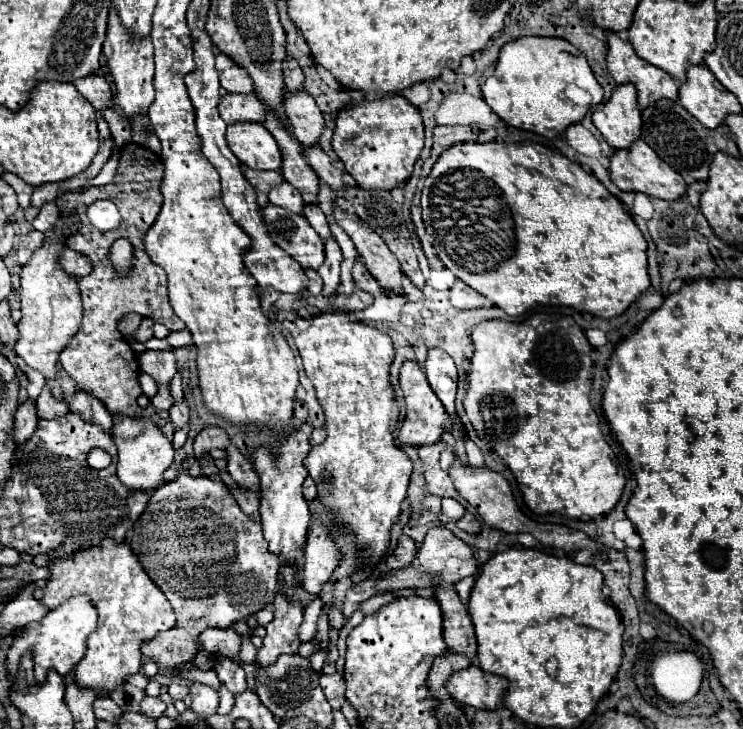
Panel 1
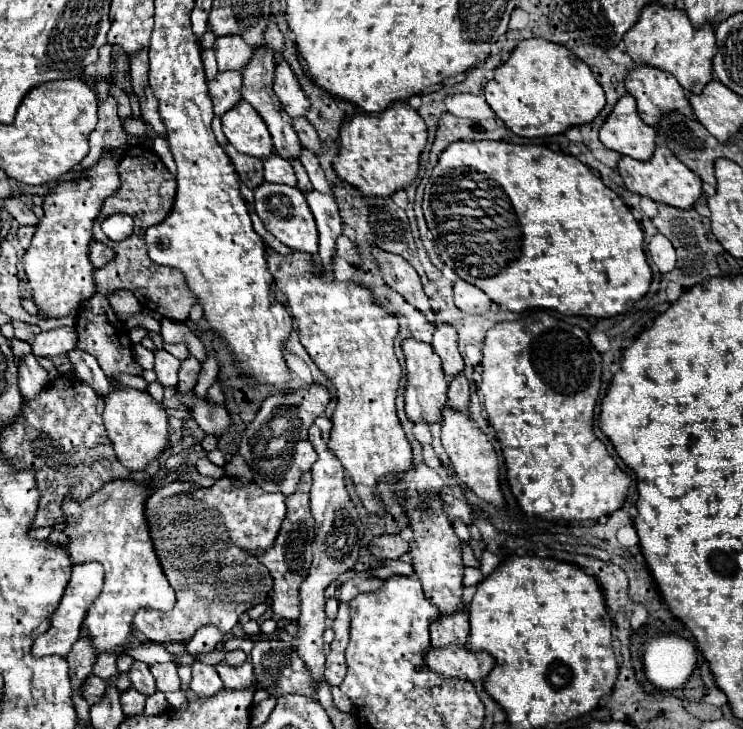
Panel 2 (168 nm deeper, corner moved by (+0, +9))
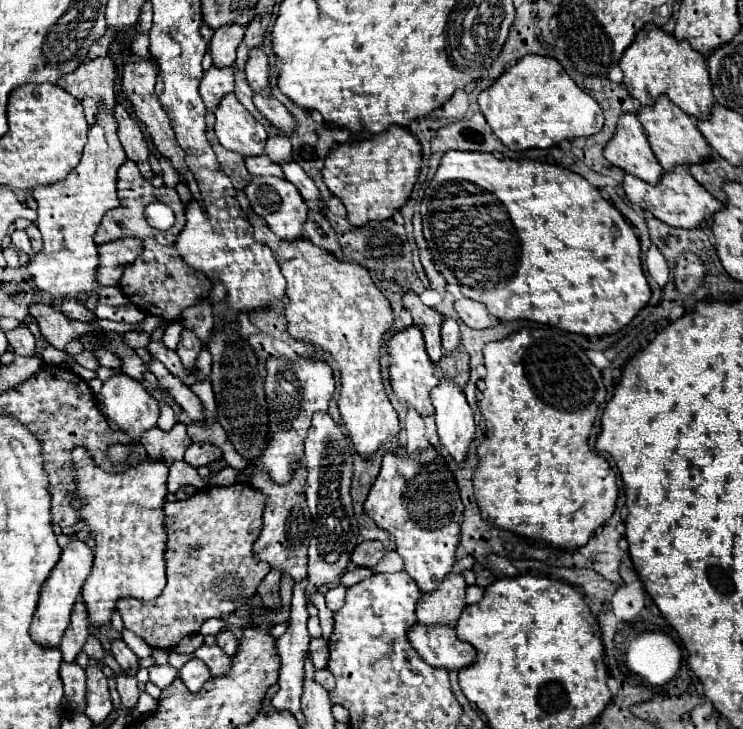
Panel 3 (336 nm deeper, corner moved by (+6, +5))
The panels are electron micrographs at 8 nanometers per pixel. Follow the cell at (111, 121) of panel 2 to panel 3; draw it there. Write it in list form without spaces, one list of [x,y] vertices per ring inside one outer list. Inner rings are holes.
[[[110,57],[86,59],[76,67],[76,71],[58,79],[58,85],[72,93],[82,105],[86,113],[88,125],[96,119],[98,107],[114,107],[114,63]]]

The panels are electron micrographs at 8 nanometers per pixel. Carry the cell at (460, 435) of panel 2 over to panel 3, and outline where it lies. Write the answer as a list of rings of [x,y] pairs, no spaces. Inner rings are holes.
[[[442,379],[432,391],[432,403],[436,407],[434,417],[440,441],[460,465],[466,459],[466,451],[476,433],[474,413],[466,401],[466,395],[454,381]]]

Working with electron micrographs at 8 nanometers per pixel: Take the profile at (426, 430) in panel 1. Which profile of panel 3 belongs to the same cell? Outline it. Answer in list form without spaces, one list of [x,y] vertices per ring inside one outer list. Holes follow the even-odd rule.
[[[410,325],[396,335],[390,337],[388,341],[388,355],[390,355],[390,383],[396,393],[396,397],[408,405],[414,407],[422,417],[432,415],[434,407],[430,401],[430,391],[438,385],[438,377],[434,371],[434,363],[430,361],[426,347],[424,347],[424,337],[418,331],[416,325]]]

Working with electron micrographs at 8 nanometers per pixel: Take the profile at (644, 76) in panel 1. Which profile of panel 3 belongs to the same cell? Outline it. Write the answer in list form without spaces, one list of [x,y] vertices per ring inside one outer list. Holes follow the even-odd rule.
[[[664,95],[656,101],[654,107],[644,107],[638,111],[638,121],[648,131],[648,141],[652,145],[652,151],[664,171],[674,171],[676,165],[688,165],[688,163],[702,163],[704,159],[712,157],[712,149],[702,137],[702,133],[696,127],[696,119],[686,115],[682,109],[672,105]]]

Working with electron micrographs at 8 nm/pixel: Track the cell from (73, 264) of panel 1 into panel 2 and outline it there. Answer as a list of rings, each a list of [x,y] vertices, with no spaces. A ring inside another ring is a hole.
[[[90,241],[90,263],[98,269],[114,259],[114,251],[100,241]]]

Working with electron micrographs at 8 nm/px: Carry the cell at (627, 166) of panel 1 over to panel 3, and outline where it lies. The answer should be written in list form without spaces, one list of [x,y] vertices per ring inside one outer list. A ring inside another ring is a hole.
[[[676,167],[676,171],[664,173],[664,177],[660,179],[658,185],[648,185],[634,175],[626,175],[624,177],[624,193],[630,203],[642,207],[644,211],[652,213],[656,219],[664,221],[670,227],[678,227],[678,229],[696,229],[708,217],[712,217],[716,211],[724,209],[724,203],[720,203],[708,191],[704,191],[704,187],[700,187],[700,183],[696,183],[696,179],[692,179],[692,175],[686,167]]]

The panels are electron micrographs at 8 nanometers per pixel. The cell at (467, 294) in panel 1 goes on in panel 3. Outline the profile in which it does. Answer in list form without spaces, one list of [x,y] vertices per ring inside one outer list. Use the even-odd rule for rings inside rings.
[[[462,297],[454,303],[454,307],[456,307],[460,319],[472,329],[488,329],[488,327],[498,325],[498,319],[494,319],[482,303],[476,303],[472,299]]]

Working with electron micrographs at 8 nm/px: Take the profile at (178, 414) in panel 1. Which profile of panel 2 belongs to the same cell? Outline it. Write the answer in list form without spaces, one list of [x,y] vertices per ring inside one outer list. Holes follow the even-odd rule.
[[[192,355],[182,361],[182,367],[180,367],[180,379],[178,379],[178,391],[182,393],[190,393],[198,381],[198,373],[200,373],[200,363],[198,359],[194,359]]]

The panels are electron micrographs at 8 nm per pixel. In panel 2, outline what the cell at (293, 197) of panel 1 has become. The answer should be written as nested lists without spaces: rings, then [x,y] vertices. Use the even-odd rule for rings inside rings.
[[[270,155],[264,159],[264,179],[268,183],[280,183],[280,185],[296,185],[296,175],[290,165],[290,161],[280,159],[278,155]]]

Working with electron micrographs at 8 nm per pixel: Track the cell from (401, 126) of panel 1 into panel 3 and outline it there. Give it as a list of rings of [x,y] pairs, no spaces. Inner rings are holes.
[[[390,127],[372,139],[351,139],[337,144],[324,161],[322,177],[326,187],[344,203],[350,225],[364,227],[370,221],[392,219],[408,203],[422,163],[420,143],[404,127]]]

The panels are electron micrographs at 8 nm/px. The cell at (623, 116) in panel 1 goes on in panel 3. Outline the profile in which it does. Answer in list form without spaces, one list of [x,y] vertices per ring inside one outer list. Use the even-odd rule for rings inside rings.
[[[622,115],[618,121],[616,135],[604,149],[604,157],[624,169],[626,173],[640,177],[646,183],[656,185],[664,173],[658,159],[654,157],[646,131],[636,115]]]

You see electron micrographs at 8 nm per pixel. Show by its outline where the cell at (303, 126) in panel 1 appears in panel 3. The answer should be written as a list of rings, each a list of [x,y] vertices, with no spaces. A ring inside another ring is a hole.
[[[260,47],[256,51],[250,51],[250,55],[248,55],[246,77],[248,77],[248,83],[250,83],[252,91],[270,95],[270,87],[268,87],[268,57]]]

